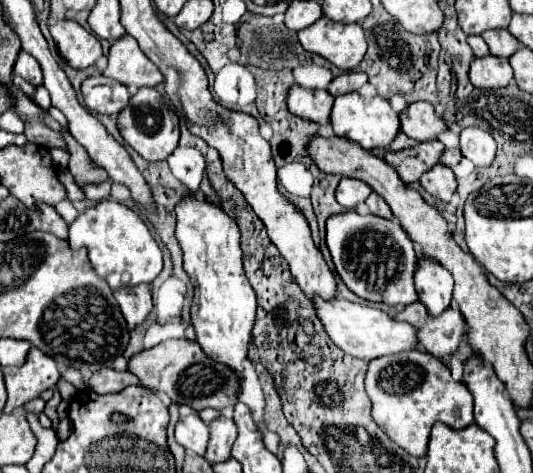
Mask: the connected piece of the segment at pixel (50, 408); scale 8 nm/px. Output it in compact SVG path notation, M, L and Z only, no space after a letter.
M55 387L55 392L54 392L53 397L49 401L46 402L45 408L43 410L43 412L51 420L52 429L54 430L55 434L56 434L56 430L58 429L58 424L60 422L60 419L58 418L58 415L56 413L56 408L61 401L62 399L60 397L60 394L57 388Z

